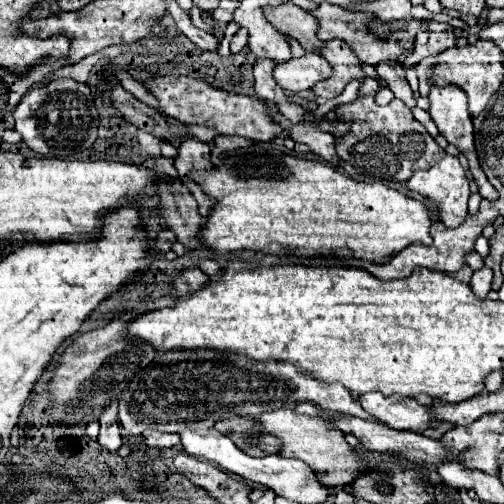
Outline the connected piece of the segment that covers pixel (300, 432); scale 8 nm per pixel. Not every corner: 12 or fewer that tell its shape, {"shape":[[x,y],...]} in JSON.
{"shape":[[290,408],[256,420],[280,438],[280,458],[306,462],[326,486],[350,484],[366,464],[344,434]]}

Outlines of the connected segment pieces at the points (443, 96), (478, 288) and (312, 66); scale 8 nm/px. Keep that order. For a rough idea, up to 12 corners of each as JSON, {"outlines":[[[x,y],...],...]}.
{"outlines":[[[430,84],[430,116],[468,158],[482,198],[496,200],[476,156],[466,92]],[[476,270],[470,284],[478,296],[492,288],[492,270]],[[306,52],[274,66],[274,80],[290,94],[328,78],[332,66]]]}

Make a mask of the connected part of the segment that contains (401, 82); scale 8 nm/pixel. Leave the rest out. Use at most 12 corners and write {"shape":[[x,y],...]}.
{"shape":[[397,61],[374,66],[386,86],[408,108],[416,106],[412,88]]}

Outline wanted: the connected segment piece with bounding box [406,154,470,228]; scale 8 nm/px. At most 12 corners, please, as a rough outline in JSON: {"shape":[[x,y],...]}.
{"shape":[[446,154],[406,182],[436,202],[448,228],[468,216],[468,178]]}

